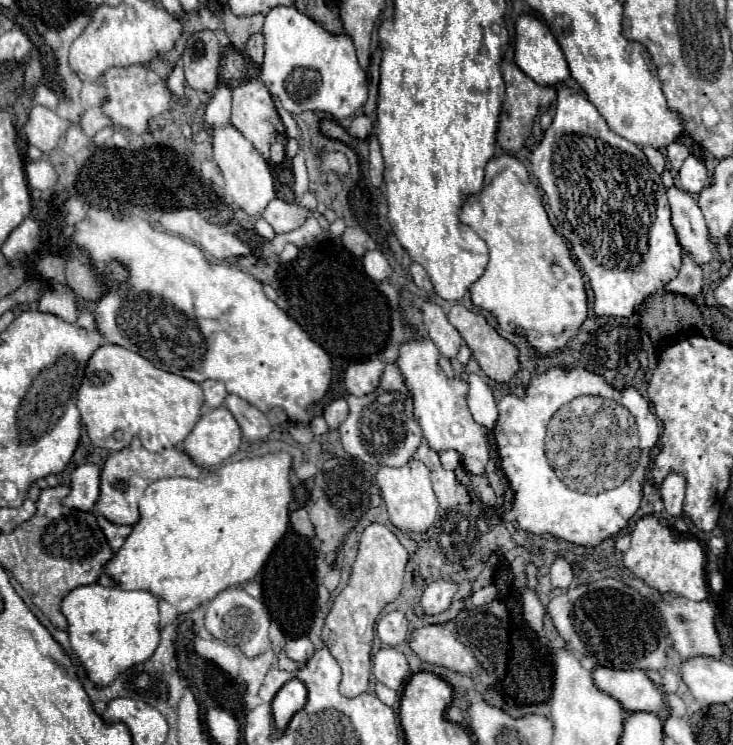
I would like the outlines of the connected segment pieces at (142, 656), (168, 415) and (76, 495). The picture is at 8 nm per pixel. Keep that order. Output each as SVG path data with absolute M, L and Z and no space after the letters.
M100 583L80 585L64 597L62 613L70 625L68 635L74 655L98 687L110 685L118 673L150 659L160 641L158 597L150 591L126 591L120 587L102 587Z
M104 343L88 361L78 389L78 411L96 447L120 451L136 435L148 451L160 451L160 445L166 449L184 443L198 423L202 387L196 381L186 381L186 377L154 367L152 361L130 349Z
M86 463L72 471L72 491L62 501L78 511L92 511L100 497L100 467Z

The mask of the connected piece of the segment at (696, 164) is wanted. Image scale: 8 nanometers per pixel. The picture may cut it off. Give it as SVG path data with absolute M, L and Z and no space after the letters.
M690 155L680 169L680 187L688 193L698 193L708 183L708 169L704 161L696 155Z

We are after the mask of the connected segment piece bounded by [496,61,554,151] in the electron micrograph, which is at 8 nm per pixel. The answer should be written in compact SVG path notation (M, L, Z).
M502 63L502 77L506 81L506 95L502 99L502 109L500 109L500 119L498 119L498 133L496 141L502 149L506 151L518 151L524 147L526 139L532 133L532 123L540 111L540 107L548 107L548 101L554 101L554 89L542 87L536 81L532 81L528 75L524 75L514 63Z

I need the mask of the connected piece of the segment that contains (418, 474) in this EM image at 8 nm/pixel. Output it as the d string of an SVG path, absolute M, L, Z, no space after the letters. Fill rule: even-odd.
M408 461L404 467L380 467L376 473L376 481L380 487L380 495L386 503L390 521L404 531L428 531L430 525L436 519L438 513L438 501L436 495L432 491L432 483L430 483L430 471L422 461Z

